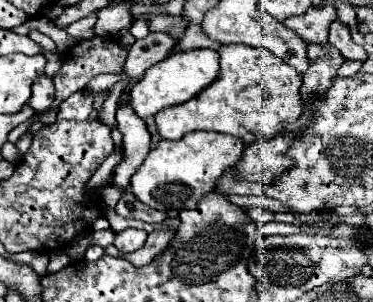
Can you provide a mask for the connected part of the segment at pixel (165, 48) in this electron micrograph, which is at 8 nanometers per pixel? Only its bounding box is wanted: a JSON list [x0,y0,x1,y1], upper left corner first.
[121,33,177,81]

